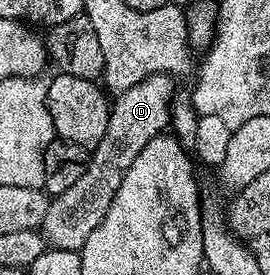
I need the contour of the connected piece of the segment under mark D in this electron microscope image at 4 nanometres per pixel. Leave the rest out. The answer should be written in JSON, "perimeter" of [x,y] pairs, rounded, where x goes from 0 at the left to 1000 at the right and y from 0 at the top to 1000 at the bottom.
{"perimeter":[[[619,265],[548,273],[522,302],[441,335],[411,364],[393,487],[378,498],[378,513],[363,513],[356,535],[337,538],[319,629],[304,629],[304,644],[289,644],[289,662],[259,673],[244,702],[204,713],[178,742],[178,771],[156,815],[156,851],[181,902],[211,913],[296,916],[319,891],[319,862],[333,862],[333,847],[363,833],[363,818],[393,789],[393,760],[407,760],[407,731],[422,731],[422,702],[437,702],[437,673],[452,673],[452,644],[467,644],[467,615],[496,600],[496,571],[511,571],[511,556],[526,556],[526,542],[559,505],[626,458],[630,393],[644,371],[637,302],[644,302],[641,276]]]}

